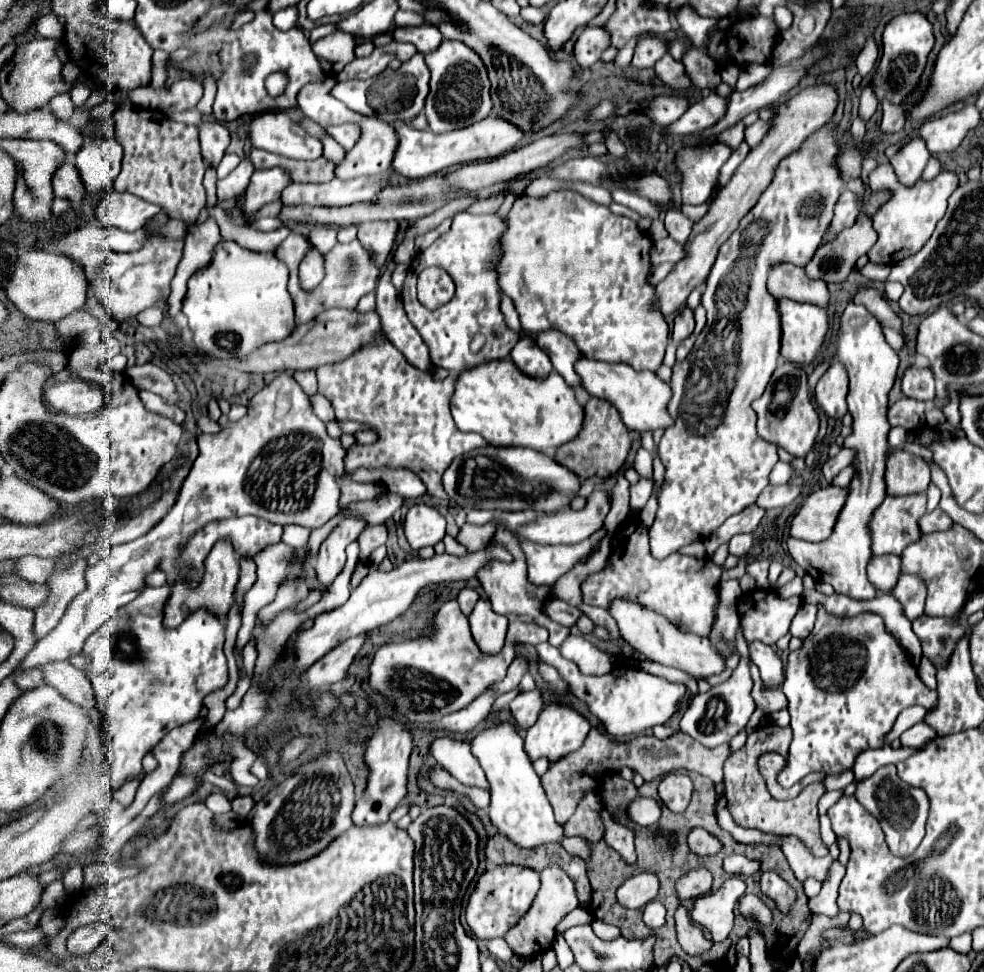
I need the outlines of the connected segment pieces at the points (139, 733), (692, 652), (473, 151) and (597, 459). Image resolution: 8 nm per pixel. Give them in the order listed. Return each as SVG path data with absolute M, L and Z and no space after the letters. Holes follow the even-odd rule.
M163 584L163 586L145 586L143 590L141 590L141 594L135 598L135 600L131 600L129 604L125 604L123 608L119 608L117 610L117 614L111 618L111 620L107 620L95 634L91 634L87 640L85 640L85 646L83 646L83 654L89 658L89 664L85 666L85 674L87 674L87 678L91 680L91 684L93 684L93 688L95 688L95 692L97 692L97 702L99 702L99 708L103 710L103 721L100 725L100 732L102 731L102 749L100 748L100 754L98 758L101 758L101 754L106 757L106 753L110 750L115 754L115 760L108 761L109 764L105 764L105 772L103 772L103 777L107 777L109 779L109 785L106 786L106 790L117 791L119 786L125 782L125 776L133 776L133 774L137 774L137 772L141 772L141 760L143 760L143 756L145 756L145 752L149 750L149 748L153 748L169 730L173 730L175 726L181 726L181 724L185 724L185 722L189 722L189 720L193 720L193 718L197 718L199 716L199 712L201 712L201 708L203 708L203 698L207 696L207 694L211 694L213 690L217 690L217 688L223 688L227 682L229 682L229 668L227 668L227 658L225 658L225 652L223 652L223 644L225 644L225 624L211 612L211 610L207 610L207 608L199 608L199 610L195 610L195 612L191 612L189 616L187 616L187 620L183 620L177 628L173 628L173 630L169 630L169 628L165 628L163 626L163 616L165 616L165 604L167 604L167 600L169 600L169 596L171 596L171 586L169 584ZM117 721L117 730L111 732L111 736L101 728L101 726L115 726Z
M617 598L609 604L609 614L615 618L621 638L631 648L635 648L637 652L647 656L649 660L655 660L655 662L665 664L665 666L679 668L679 670L683 670L687 674L693 674L693 676L709 676L709 674L721 674L723 672L725 656L721 656L711 646L711 642L707 638L681 632L665 616L649 610L647 606L643 606L639 602L633 602L633 600Z
M487 116L481 122L475 122L467 128L447 132L447 134L433 134L431 130L415 130L403 120L395 120L391 122L391 126L395 128L395 134L399 138L399 146L393 156L393 170L409 180L427 178L453 166L493 160L513 150L525 138L525 132L517 124L511 124L509 120L499 116Z
M591 398L585 404L585 422L583 422L583 432L571 442L563 444L563 448L557 448L557 462L571 468L575 474L579 474L583 480L597 476L597 478L607 478L615 476L621 472L627 454L631 450L631 434L627 426L623 424L617 408L601 398Z

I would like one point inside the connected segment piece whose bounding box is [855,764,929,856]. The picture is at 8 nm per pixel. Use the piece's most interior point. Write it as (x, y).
(902, 810)

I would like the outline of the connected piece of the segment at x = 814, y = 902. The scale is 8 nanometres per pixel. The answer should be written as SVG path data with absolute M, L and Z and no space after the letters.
M835 860L829 868L829 876L825 878L825 884L819 892L819 896L809 898L809 908L813 914L827 914L827 916L837 916L839 908L837 908L837 888L845 876L845 866Z

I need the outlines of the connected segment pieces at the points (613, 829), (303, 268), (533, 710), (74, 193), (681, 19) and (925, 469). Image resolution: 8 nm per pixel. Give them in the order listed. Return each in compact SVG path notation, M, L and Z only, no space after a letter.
M601 808L599 810L599 816L605 824L605 842L617 850L629 864L635 864L637 856L635 856L635 850L633 850L633 838L635 838L635 832L631 828L627 828L625 824L621 822L615 822L615 814L607 808Z
M311 246L311 250L305 254L305 258L299 264L301 288L306 291L312 290L323 280L324 276L323 254L315 246Z
M539 688L519 694L509 704L509 714L513 716L515 724L523 730L529 730L535 724L541 710L543 710L543 700L541 700L541 690Z
M65 162L53 176L53 190L57 198L65 198L69 202L81 202L85 198L85 186L81 182L81 176L77 168L69 162Z
M689 4L679 8L675 18L677 18L677 24L681 26L681 30L691 36L691 42L693 42L695 48L705 46L705 38L707 38L707 32L711 28L727 30L733 24L731 18L701 18L701 16L695 16L695 12L691 12Z
M895 450L887 458L887 494L889 496L907 496L927 492L931 482L929 466L921 456L913 456L903 450Z

